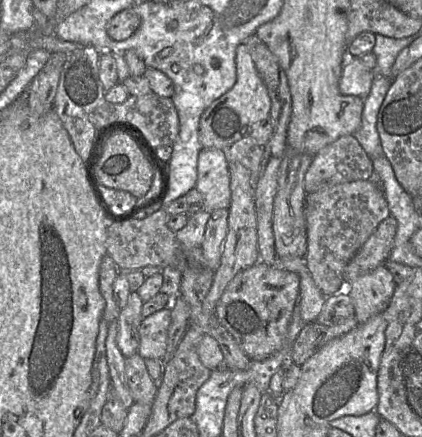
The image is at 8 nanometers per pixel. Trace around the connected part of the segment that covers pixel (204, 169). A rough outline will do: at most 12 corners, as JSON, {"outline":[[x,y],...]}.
{"outline":[[203,148],[197,190],[210,213],[229,209],[227,150]]}

